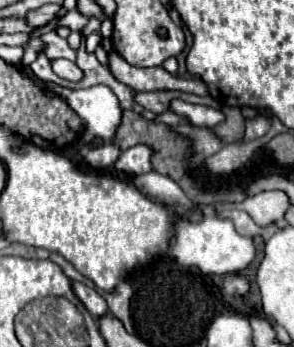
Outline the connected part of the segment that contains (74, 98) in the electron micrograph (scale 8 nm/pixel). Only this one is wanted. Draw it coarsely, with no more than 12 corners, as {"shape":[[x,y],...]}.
{"shape":[[107,85],[45,89],[85,123],[85,143],[109,141],[121,123],[121,107]]}

